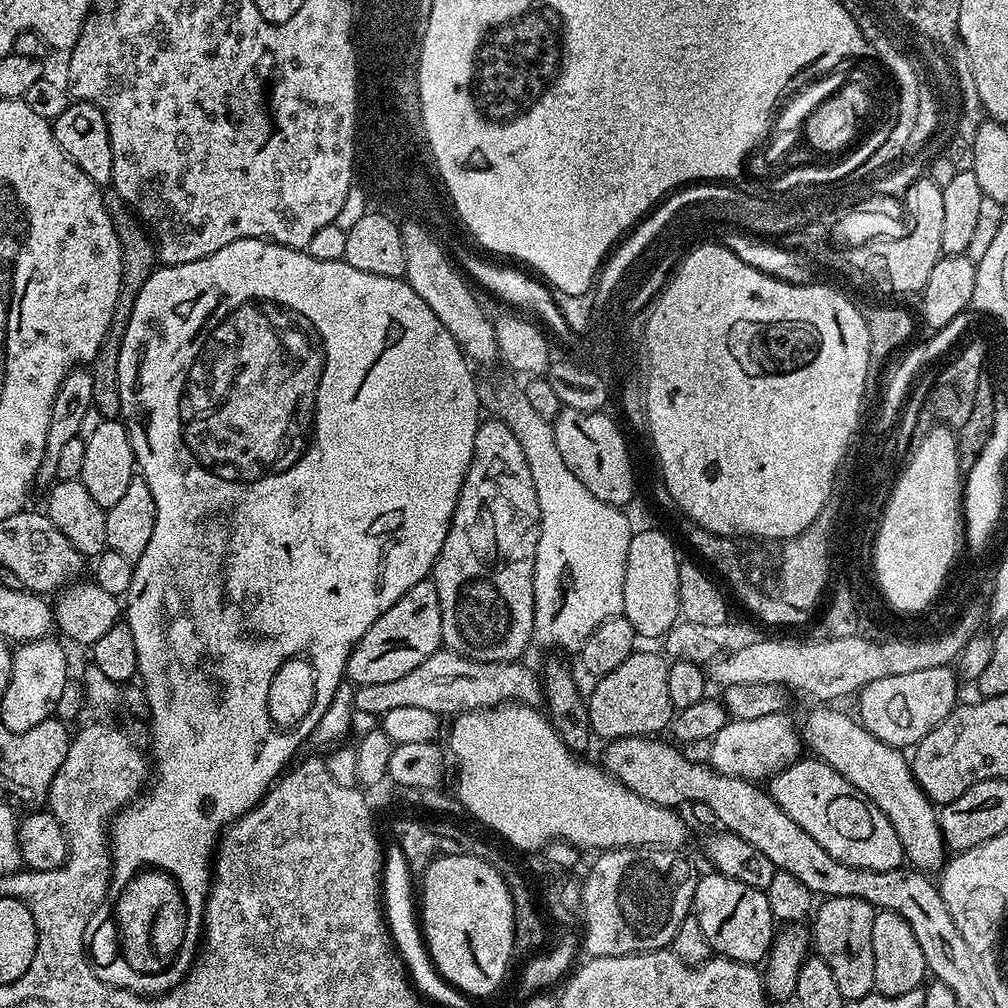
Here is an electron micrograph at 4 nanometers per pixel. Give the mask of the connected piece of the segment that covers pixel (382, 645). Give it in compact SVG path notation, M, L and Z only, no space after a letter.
M429 578L410 586L410 590L406 590L406 594L402 594L402 598L398 598L398 602L394 602L394 606L386 610L386 614L379 616L374 626L366 630L366 634L362 634L360 641L352 647L346 676L349 681L352 679L353 685L356 686L374 682L394 682L394 678L402 678L405 674L410 674L414 666L422 666L422 662L426 662L430 654L441 651L441 648L442 606L438 602L436 584Z

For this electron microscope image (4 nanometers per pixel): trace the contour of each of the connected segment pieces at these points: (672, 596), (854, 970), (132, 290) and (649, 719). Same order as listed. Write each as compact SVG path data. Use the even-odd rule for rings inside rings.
M656 528L633 531L630 550L626 554L626 578L624 579L624 617L634 626L637 637L663 638L677 623L680 616L678 598L678 574L681 557L676 557L676 544L664 532Z
M829 896L815 905L811 917L811 939L814 941L814 952L830 966L834 973L834 982L838 982L838 991L845 1002L866 998L873 995L876 987L874 978L874 918L877 909L862 898Z
M108 186L103 189L106 214L110 214L110 222L114 222L114 234L118 234L118 242L122 250L122 286L118 294L118 302L114 306L114 318L110 322L110 330L98 350L96 359L90 365L94 378L93 409L105 420L114 420L120 416L120 395L118 394L118 354L122 350L122 338L126 334L126 326L130 322L130 314L134 310L134 302L146 286L158 267L156 245L147 228L144 227L139 216L132 211L132 207L118 194L118 190Z
M643 650L632 652L630 658L626 658L626 662L622 662L622 666L614 666L614 670L610 670L610 674L599 677L593 683L596 685L593 686L592 693L589 691L586 696L593 737L601 736L604 742L622 740L626 736L655 737L657 734L663 733L660 732L663 728L665 731L671 725L674 719L674 709L670 702L670 689L666 683L670 664L659 651L657 652L643 652Z

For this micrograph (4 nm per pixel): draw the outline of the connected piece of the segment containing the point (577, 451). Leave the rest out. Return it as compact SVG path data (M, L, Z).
M561 407L555 420L551 421L554 442L562 453L562 462L574 470L574 478L607 504L625 506L636 492L636 476L632 473L632 456L628 444L620 433L621 425L611 420L611 415L602 412L583 412L573 408Z

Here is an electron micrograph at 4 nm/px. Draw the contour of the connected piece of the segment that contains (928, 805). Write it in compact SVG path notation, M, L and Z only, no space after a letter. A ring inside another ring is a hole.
M812 706L802 724L802 740L813 757L828 764L850 786L858 789L867 800L894 826L898 842L902 842L904 859L911 867L932 874L943 869L946 863L946 845L940 829L940 812L937 805L918 786L912 773L909 757L899 748L892 748L886 742L874 738L863 724L852 720L836 706Z

